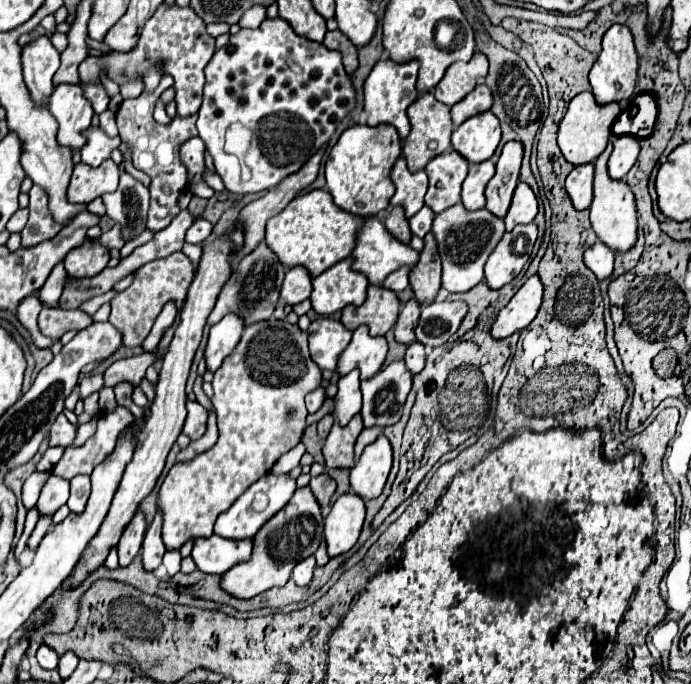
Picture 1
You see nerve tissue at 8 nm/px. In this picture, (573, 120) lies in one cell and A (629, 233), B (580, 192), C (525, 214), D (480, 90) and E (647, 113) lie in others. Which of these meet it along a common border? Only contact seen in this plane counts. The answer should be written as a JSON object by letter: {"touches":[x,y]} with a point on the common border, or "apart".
{"A":{"touches":[602,152]},"B":{"touches":[583,163]},"C":"apart","D":"apart","E":{"touches":[614,121]}}

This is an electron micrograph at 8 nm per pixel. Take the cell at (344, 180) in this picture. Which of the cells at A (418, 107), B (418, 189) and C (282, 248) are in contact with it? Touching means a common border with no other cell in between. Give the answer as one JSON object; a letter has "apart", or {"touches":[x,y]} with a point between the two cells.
{"A":{"touches":[401,149]},"B":{"touches":[392,180]},"C":{"touches":[341,207]}}

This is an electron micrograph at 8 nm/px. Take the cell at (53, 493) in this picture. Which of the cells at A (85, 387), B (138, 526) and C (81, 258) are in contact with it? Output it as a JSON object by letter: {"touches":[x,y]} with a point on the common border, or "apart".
{"A":"apart","B":"apart","C":"apart"}

